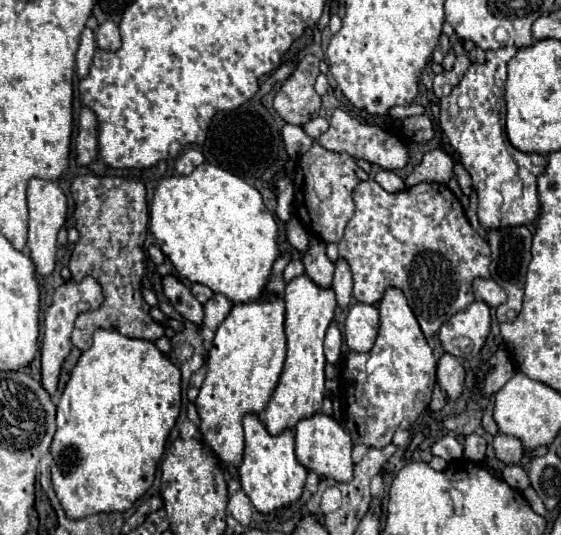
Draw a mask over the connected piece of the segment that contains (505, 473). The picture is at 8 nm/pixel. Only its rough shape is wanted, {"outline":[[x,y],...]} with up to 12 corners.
{"outline":[[506,465],[502,479],[516,491],[530,487],[530,479],[520,465]]}

